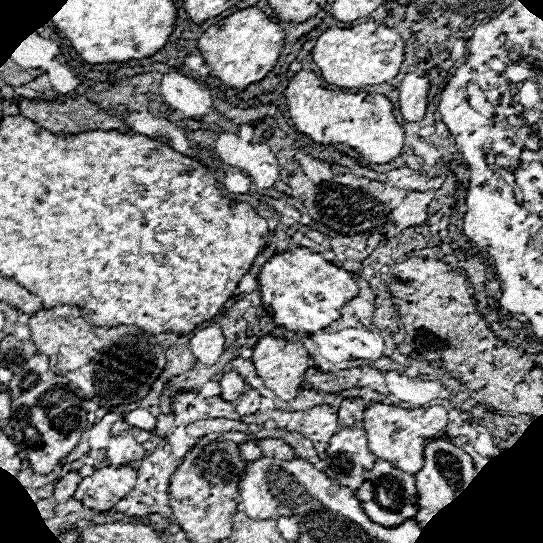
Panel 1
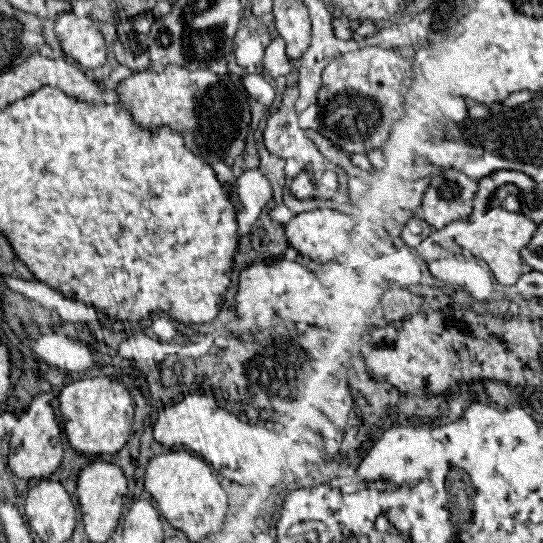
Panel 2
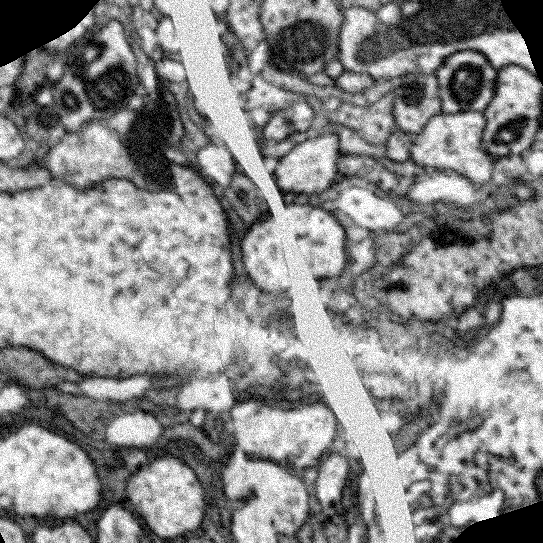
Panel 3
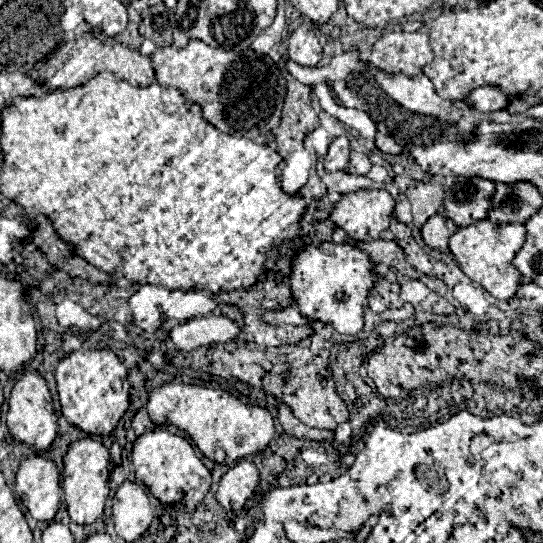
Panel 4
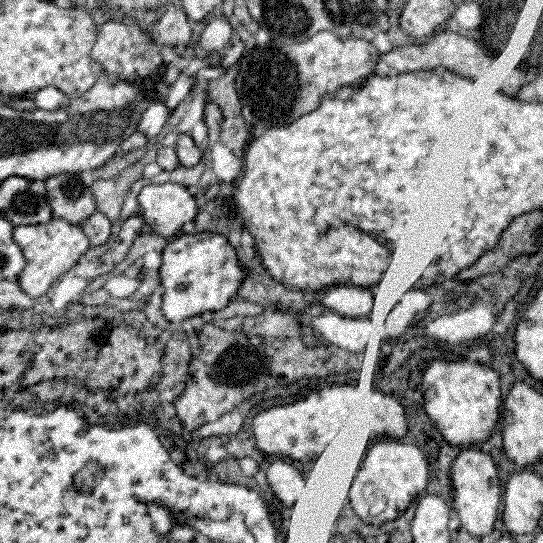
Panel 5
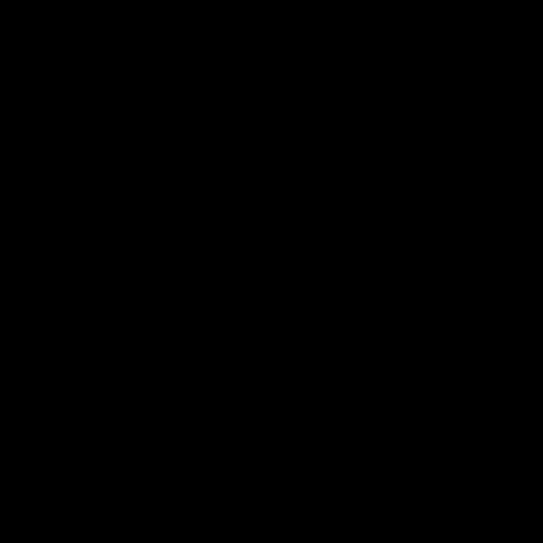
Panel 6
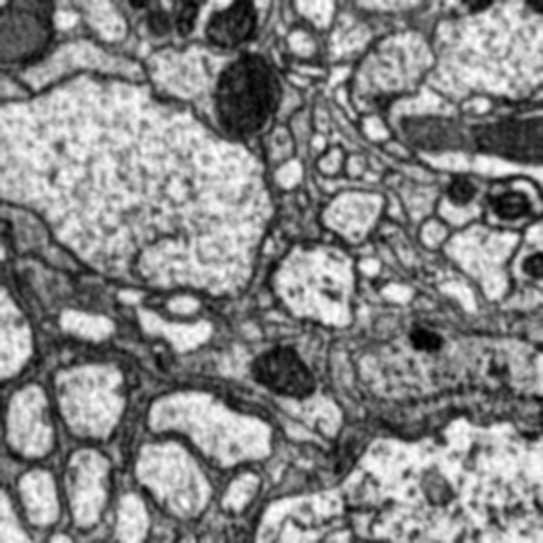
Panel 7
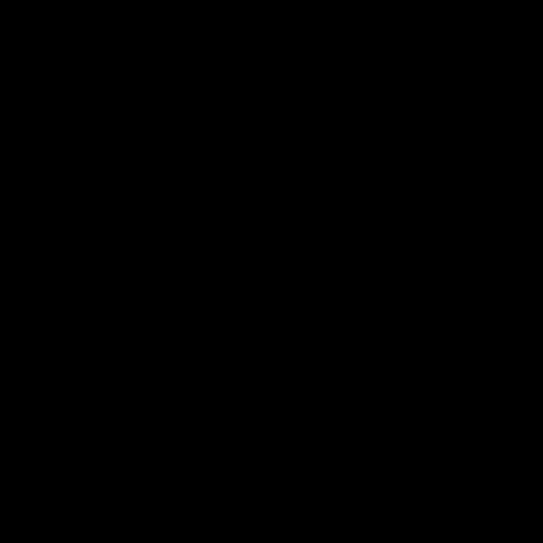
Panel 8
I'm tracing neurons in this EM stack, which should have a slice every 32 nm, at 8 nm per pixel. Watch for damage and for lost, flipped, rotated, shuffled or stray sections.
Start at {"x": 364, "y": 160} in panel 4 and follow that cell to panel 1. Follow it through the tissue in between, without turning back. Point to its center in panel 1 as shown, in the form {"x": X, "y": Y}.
{"x": 250, "y": 402}

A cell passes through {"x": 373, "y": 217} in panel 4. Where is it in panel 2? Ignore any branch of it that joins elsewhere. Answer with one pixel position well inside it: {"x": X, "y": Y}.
{"x": 320, "y": 236}

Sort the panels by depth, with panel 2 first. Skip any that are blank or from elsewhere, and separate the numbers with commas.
2, 3, 1, 7, 5, 4

